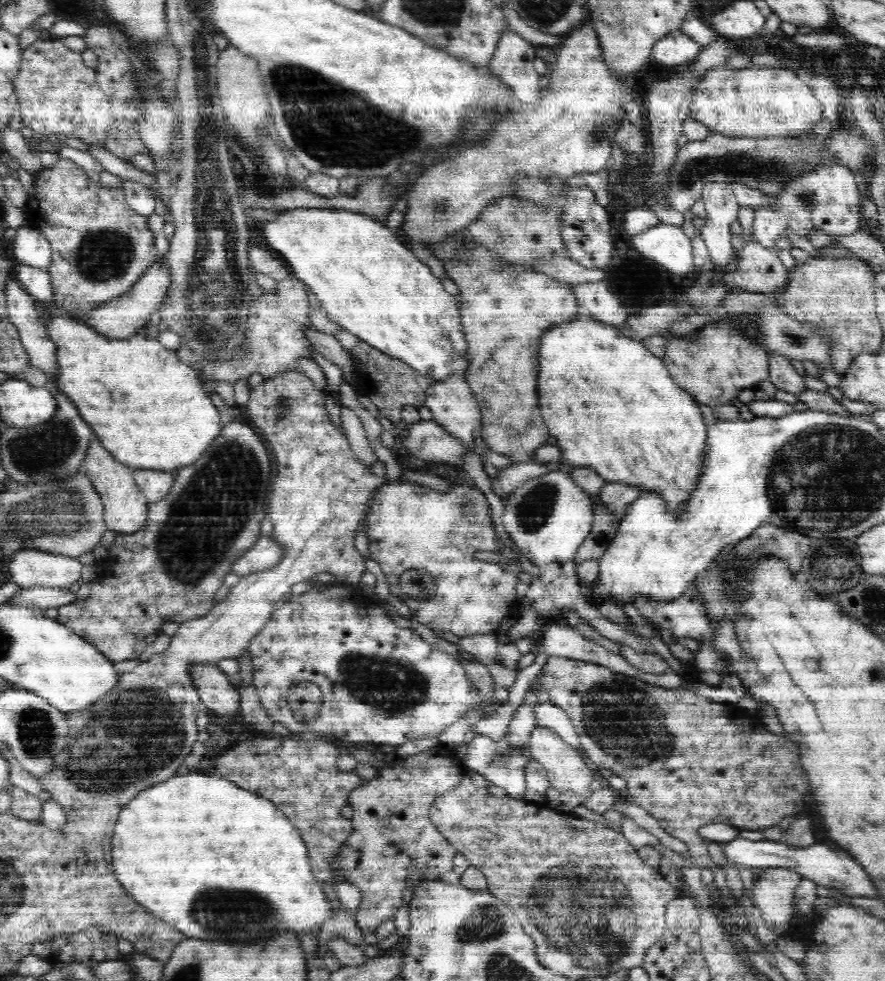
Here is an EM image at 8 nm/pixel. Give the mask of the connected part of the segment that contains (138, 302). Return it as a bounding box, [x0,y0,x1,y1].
[83,260,170,338]

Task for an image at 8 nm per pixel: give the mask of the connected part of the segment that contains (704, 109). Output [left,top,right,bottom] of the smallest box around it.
[688,65,824,137]

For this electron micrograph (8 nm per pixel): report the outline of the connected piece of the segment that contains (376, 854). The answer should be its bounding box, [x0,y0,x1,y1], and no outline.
[339,748,466,936]

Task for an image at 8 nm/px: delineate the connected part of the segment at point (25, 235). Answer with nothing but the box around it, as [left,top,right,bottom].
[11,222,52,270]

